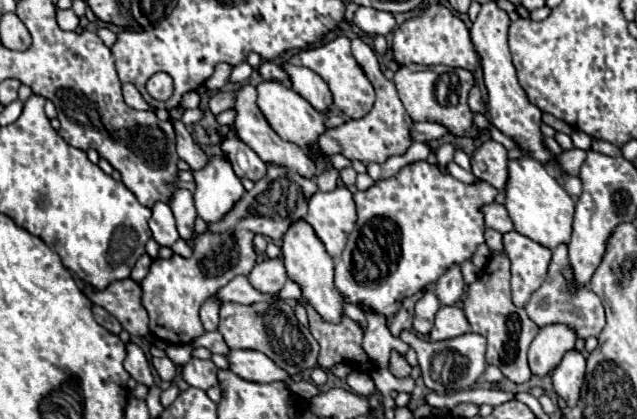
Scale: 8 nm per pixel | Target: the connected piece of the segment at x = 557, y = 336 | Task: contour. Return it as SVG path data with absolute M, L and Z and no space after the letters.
M555 323L543 327L529 347L529 367L533 375L543 377L553 371L555 365L559 365L559 361L563 359L563 353L575 347L575 341L577 333L569 325Z

